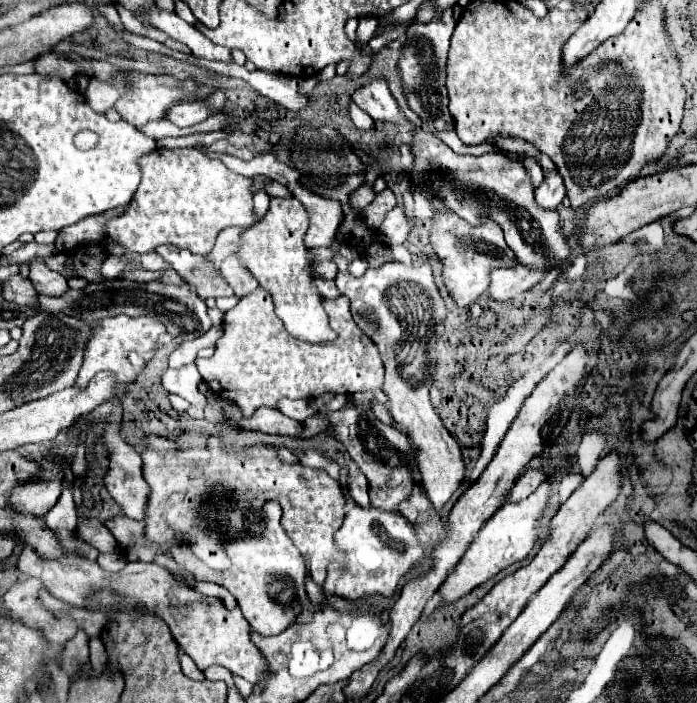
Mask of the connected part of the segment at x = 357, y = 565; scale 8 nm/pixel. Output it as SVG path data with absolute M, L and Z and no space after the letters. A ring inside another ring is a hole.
M354 505L338 529L336 541L338 547L346 551L346 561L334 561L334 565L330 565L330 573L322 585L324 597L344 597L348 601L360 601L364 597L394 599L400 581L420 567L420 557L424 557L414 525L402 513L386 509L362 509Z

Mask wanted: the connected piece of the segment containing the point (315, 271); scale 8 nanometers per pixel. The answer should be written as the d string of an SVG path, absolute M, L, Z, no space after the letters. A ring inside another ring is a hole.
M333 261L314 262L310 265L310 271L315 277L333 280L337 275L337 266Z

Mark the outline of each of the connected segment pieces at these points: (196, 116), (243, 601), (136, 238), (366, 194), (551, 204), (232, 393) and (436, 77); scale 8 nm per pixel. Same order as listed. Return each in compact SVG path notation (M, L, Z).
M224 89L214 91L204 101L180 101L168 109L166 119L172 121L178 127L192 127L196 123L206 121L210 115L218 113L226 105L226 93Z
M270 501L264 505L266 513L266 533L260 539L242 539L242 541L232 541L226 551L232 561L232 567L228 571L212 571L208 569L202 561L198 561L188 547L178 549L174 553L176 563L180 563L186 571L190 571L196 579L200 581L214 581L222 587L226 587L236 599L238 605L250 623L252 631L262 635L262 637L272 637L288 627L292 627L306 607L306 567L302 557L298 557L298 549L290 545L290 539L286 537L284 529L280 527L280 515L282 509L278 503Z
M156 149L142 157L142 181L134 193L130 207L124 215L108 223L108 237L128 251L148 253L158 245L172 243L176 247L188 249L192 253L204 255L214 247L216 235L226 227L250 227L258 223L258 213L254 209L252 179L232 173L222 161L210 159L198 149Z
M362 185L362 187L356 189L356 193L352 193L352 197L350 197L350 207L352 207L356 213L360 213L360 205L368 205L372 199L374 199L372 187Z
M558 175L546 177L546 179L542 181L542 185L534 191L536 203L538 203L540 207L548 209L548 211L550 211L550 209L554 211L554 209L562 203L564 195L566 195L566 189L564 189L564 185L562 185L562 177L558 177Z
M258 287L254 293L242 297L236 307L226 311L224 315L224 333L216 343L216 353L210 359L196 359L196 367L208 387L220 395L222 399L234 401L242 407L244 417L250 417L258 407L276 407L280 397L290 399L314 399L324 393L356 393L368 389L384 387L384 363L380 359L378 347L374 341L362 333L362 329L354 323L350 313L348 297L338 297L334 301L324 299L324 309L330 317L330 327L338 333L338 339L326 345L312 345L308 341L300 341L288 335L280 317L274 311L274 303L266 289Z
M448 7L438 21L410 25L406 29L406 41L402 45L398 59L402 85L410 87L410 93L406 95L408 107L414 113L418 113L422 123L432 131L446 131L454 127L454 119L448 111L448 89L446 89L446 61L448 61L448 47L454 25L456 19L452 15L452 7Z

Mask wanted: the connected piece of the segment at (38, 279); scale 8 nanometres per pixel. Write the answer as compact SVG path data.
M36 261L34 265L30 265L30 275L28 275L28 279L32 281L34 289L36 289L40 295L62 297L64 293L70 291L66 279L64 279L60 273L48 269L42 261Z

